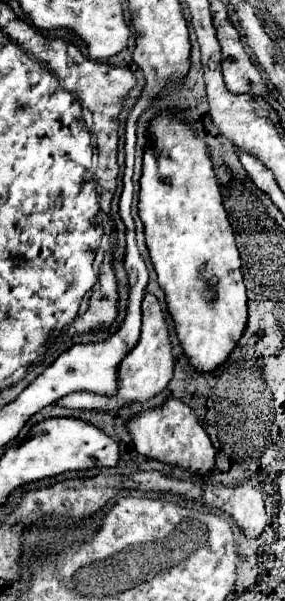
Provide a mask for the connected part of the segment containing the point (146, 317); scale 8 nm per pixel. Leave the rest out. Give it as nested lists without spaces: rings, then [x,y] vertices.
[[[146,294],[142,300],[142,336],[138,344],[126,354],[126,358],[118,366],[116,394],[100,396],[100,394],[90,394],[90,392],[72,392],[64,396],[58,404],[66,408],[80,408],[80,410],[118,410],[126,402],[144,402],[160,394],[166,388],[166,384],[172,380],[172,370],[174,370],[174,356],[172,356],[168,328],[164,324],[164,312],[156,296]]]

